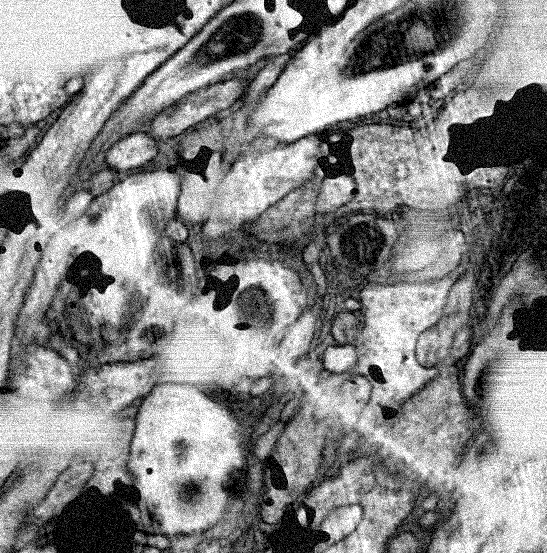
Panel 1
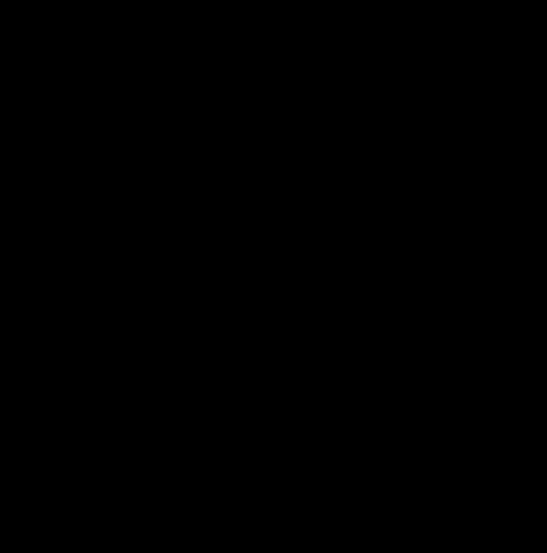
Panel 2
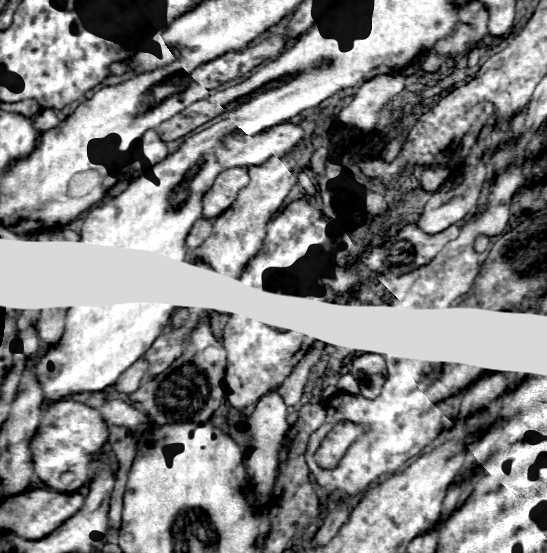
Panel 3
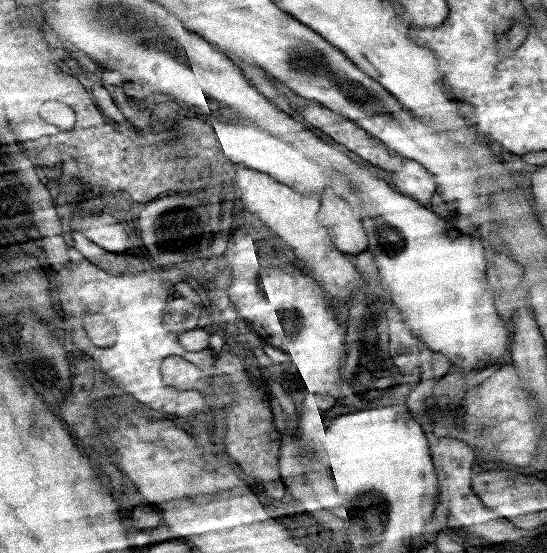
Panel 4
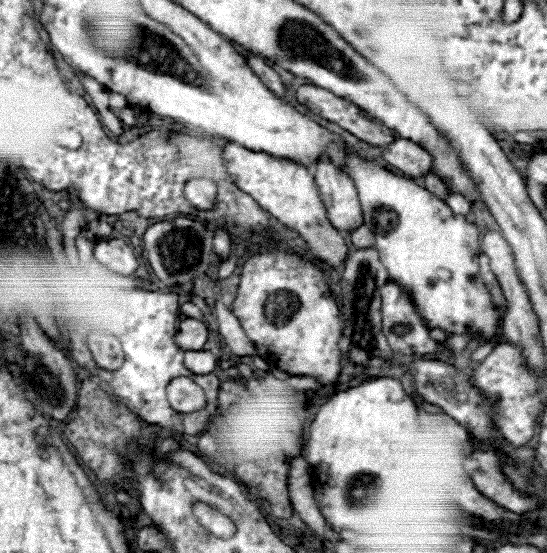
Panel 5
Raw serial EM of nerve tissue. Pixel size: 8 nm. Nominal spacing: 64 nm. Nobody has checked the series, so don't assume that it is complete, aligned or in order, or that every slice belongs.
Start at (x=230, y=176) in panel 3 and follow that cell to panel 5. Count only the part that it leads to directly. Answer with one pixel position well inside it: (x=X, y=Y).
(x=337, y=191)

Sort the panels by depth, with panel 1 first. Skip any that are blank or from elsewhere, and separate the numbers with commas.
1, 5, 4, 3

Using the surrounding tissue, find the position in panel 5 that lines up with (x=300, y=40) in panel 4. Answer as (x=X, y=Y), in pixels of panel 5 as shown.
(x=293, y=19)

